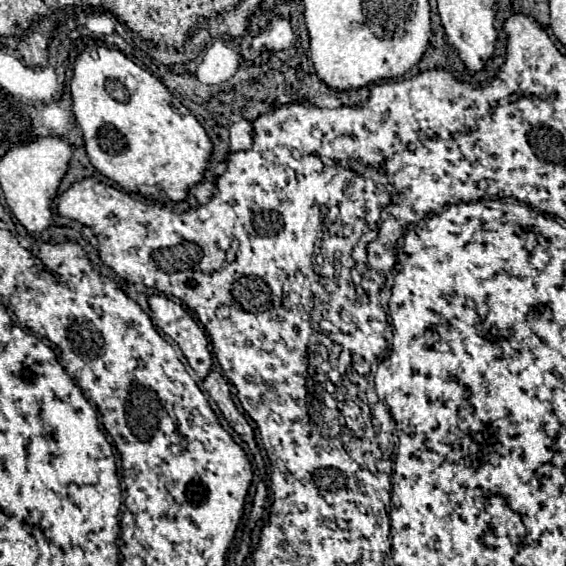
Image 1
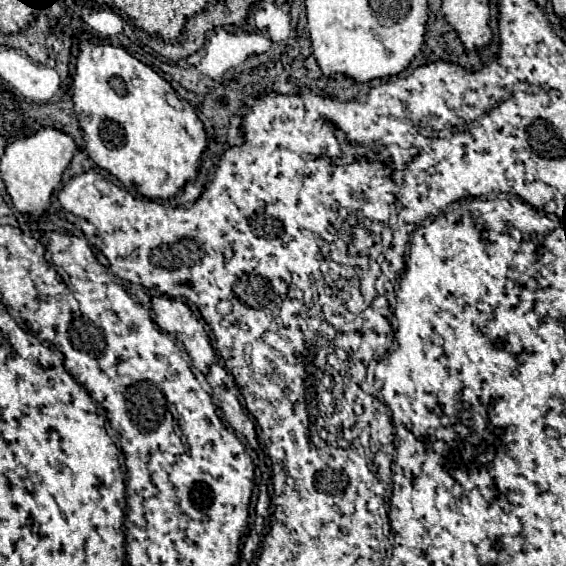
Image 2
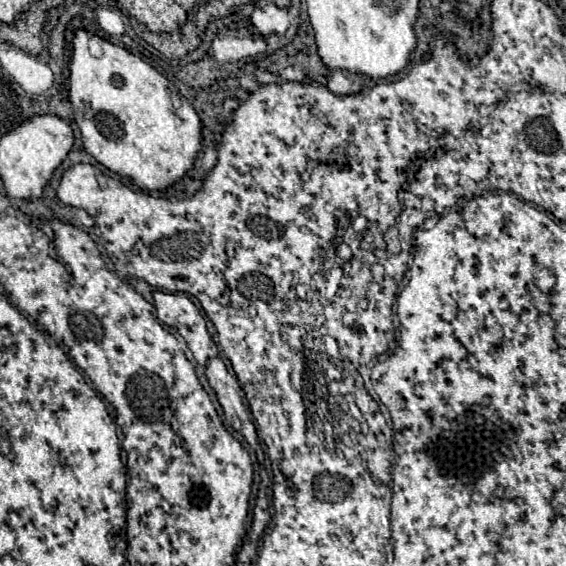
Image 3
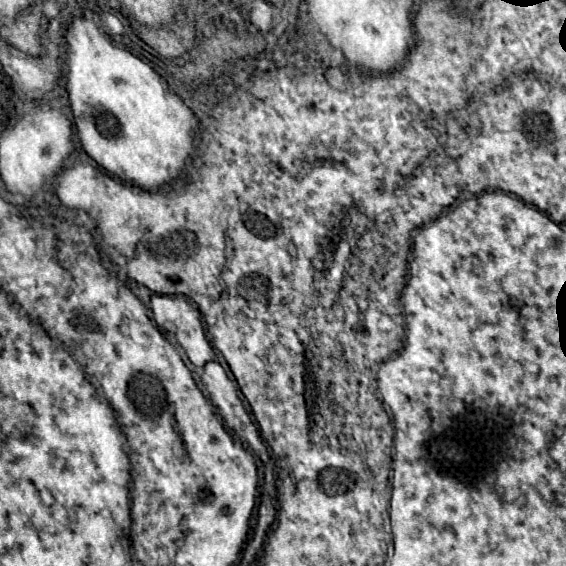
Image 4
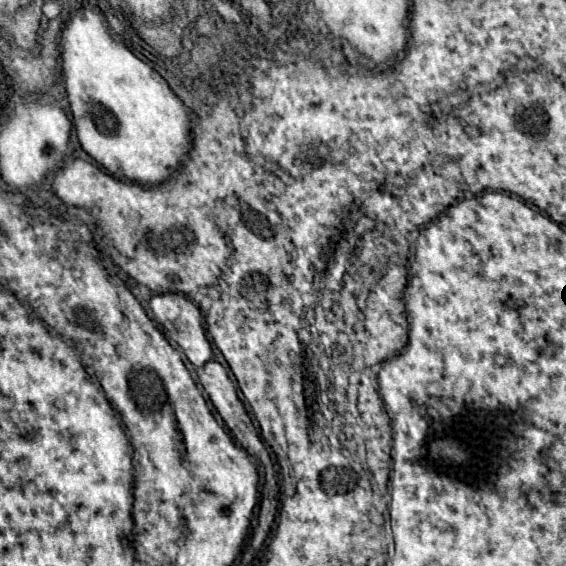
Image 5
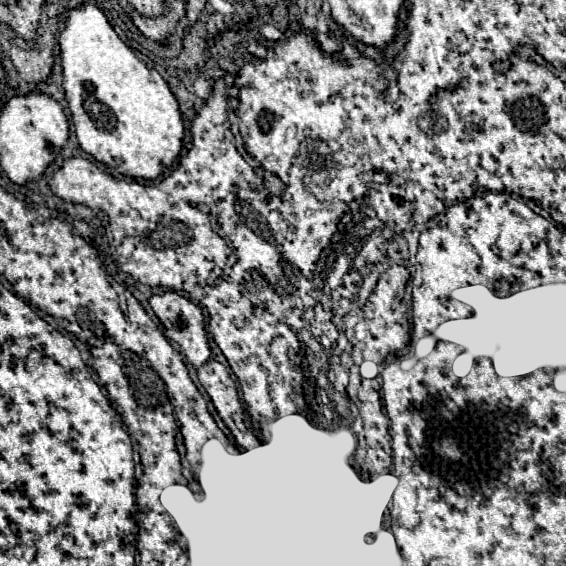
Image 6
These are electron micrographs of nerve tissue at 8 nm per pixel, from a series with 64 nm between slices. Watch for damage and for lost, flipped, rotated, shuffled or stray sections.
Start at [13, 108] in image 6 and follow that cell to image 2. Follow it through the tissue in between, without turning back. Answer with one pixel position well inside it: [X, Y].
[31, 168]

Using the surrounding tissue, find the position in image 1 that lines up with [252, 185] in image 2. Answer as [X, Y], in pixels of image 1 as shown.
[252, 183]

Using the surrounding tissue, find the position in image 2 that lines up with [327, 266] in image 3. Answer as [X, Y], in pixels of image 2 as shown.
[326, 265]

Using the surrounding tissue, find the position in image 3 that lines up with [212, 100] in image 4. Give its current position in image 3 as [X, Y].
[214, 100]

